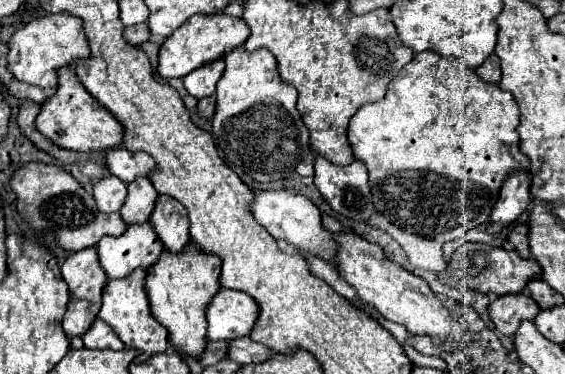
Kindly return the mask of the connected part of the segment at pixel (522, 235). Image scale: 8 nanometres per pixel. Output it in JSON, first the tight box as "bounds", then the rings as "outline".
{"bounds":[439,224,541,296],"outline":[[[517,224],[509,232],[509,242],[525,258],[521,258],[515,250],[493,248],[493,246],[481,244],[481,242],[465,242],[463,246],[459,246],[453,252],[453,256],[451,256],[451,260],[447,264],[447,270],[439,274],[439,280],[443,284],[447,284],[447,278],[455,278],[455,280],[463,282],[471,290],[477,290],[477,292],[483,290],[483,294],[497,294],[497,296],[523,292],[527,280],[537,278],[541,274],[539,264],[533,258],[529,258],[531,254],[529,254],[529,242],[527,242],[527,224]]]}

